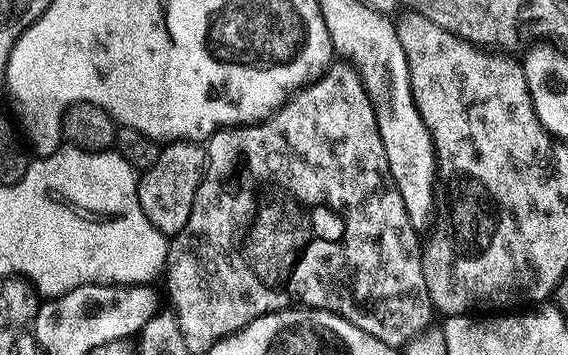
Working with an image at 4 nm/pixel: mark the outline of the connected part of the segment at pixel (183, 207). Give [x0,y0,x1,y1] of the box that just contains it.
[138,140,206,238]

